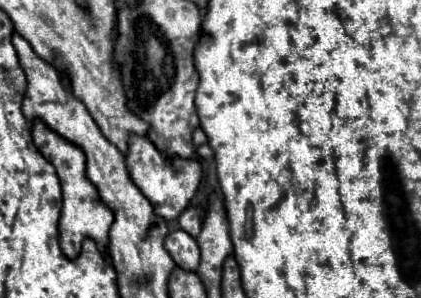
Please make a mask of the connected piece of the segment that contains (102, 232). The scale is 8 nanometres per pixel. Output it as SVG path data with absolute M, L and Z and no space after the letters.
M41 119L33 121L33 139L39 151L55 165L59 181L61 181L61 191L63 191L63 211L61 211L61 251L65 253L67 259L77 259L81 253L81 243L85 239L93 239L103 253L103 257L109 255L109 223L113 223L113 211L97 199L97 187L89 183L89 177L85 175L85 153L81 147L75 143L69 143L65 137L57 135L53 129L49 129Z

